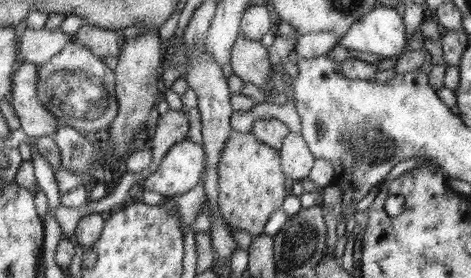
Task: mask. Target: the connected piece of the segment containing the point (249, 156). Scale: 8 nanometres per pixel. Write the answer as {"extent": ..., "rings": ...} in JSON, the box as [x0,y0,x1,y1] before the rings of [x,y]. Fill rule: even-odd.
{"extent":[218,131,286,238],"rings":[[[230,131],[226,146],[218,162],[219,202],[223,221],[236,230],[242,230],[254,238],[262,236],[270,215],[280,209],[286,197],[286,177],[281,168],[279,151],[262,143],[251,132]]]}

